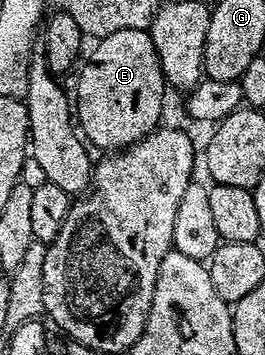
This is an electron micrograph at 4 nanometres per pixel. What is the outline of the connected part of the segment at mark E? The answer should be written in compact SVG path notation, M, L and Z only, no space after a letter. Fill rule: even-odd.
M144 28L115 30L115 34L102 36L94 44L97 45L89 61L87 56L80 65L77 96L75 92L75 120L84 139L94 149L128 148L162 123L161 111L165 108L167 85L159 54Z

